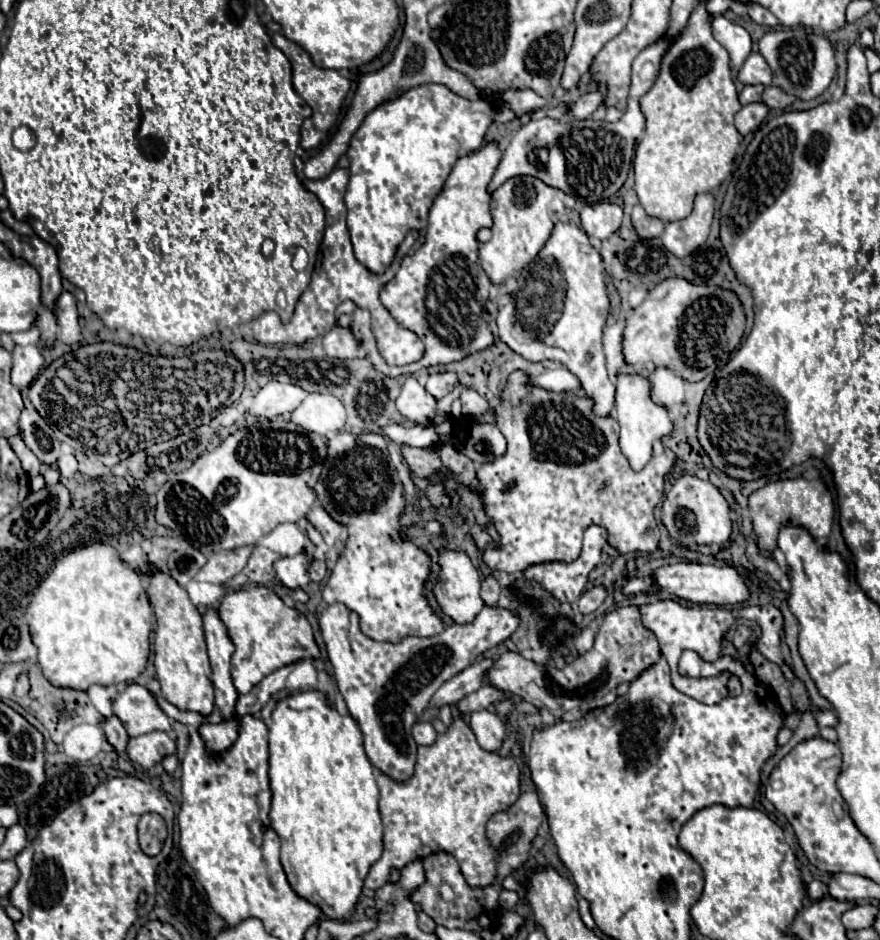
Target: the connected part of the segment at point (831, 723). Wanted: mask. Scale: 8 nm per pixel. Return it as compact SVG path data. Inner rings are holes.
M818 711L816 721L820 727L836 727L838 725L838 717L834 715L834 711Z

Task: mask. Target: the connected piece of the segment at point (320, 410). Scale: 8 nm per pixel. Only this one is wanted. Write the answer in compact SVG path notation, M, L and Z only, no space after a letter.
M310 393L292 413L292 421L320 435L336 435L346 429L346 409L330 393Z

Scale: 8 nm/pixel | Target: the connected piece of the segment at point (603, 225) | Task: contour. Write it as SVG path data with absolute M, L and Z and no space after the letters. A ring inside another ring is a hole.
M592 203L582 207L580 223L588 237L608 239L622 223L622 207L614 203Z

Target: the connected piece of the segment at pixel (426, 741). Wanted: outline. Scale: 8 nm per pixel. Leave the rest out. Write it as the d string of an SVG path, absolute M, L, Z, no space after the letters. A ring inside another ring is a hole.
M418 721L414 727L412 727L412 735L416 739L418 745L432 745L438 737L438 733L434 731L434 727L426 721Z

